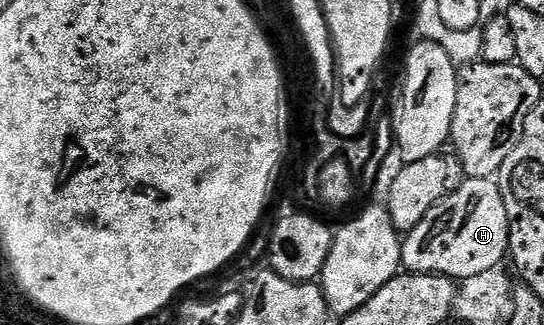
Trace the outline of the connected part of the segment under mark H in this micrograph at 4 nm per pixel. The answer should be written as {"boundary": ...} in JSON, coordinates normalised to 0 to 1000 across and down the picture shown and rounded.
{"boundary":[[[855,548],[851,560],[846,578],[840,572],[805,631],[798,631],[798,643],[790,643],[790,655],[768,680],[763,705],[741,726],[735,803],[744,837],[759,846],[816,846],[833,865],[851,865],[926,809],[926,785],[930,797],[936,782],[934,658],[930,618],[923,618],[917,560],[910,548]]]}

